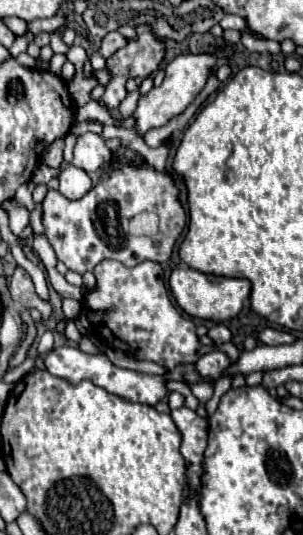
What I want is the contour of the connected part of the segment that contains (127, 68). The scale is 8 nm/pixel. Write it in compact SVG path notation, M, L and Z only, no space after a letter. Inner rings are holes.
M141 23L141 25L137 25L137 37L135 39L127 39L127 45L125 47L121 47L119 51L115 51L109 59L107 59L107 63L105 63L105 69L109 71L109 83L107 83L107 87L105 87L105 93L103 93L103 103L107 105L107 109L109 111L113 111L113 109L117 109L117 105L125 99L125 95L127 95L127 89L125 89L125 83L129 81L129 79L145 79L145 77L149 77L153 71L157 71L159 69L159 65L161 65L161 61L163 61L163 57L165 57L165 43L153 33L153 29L151 29L151 25L149 23Z

